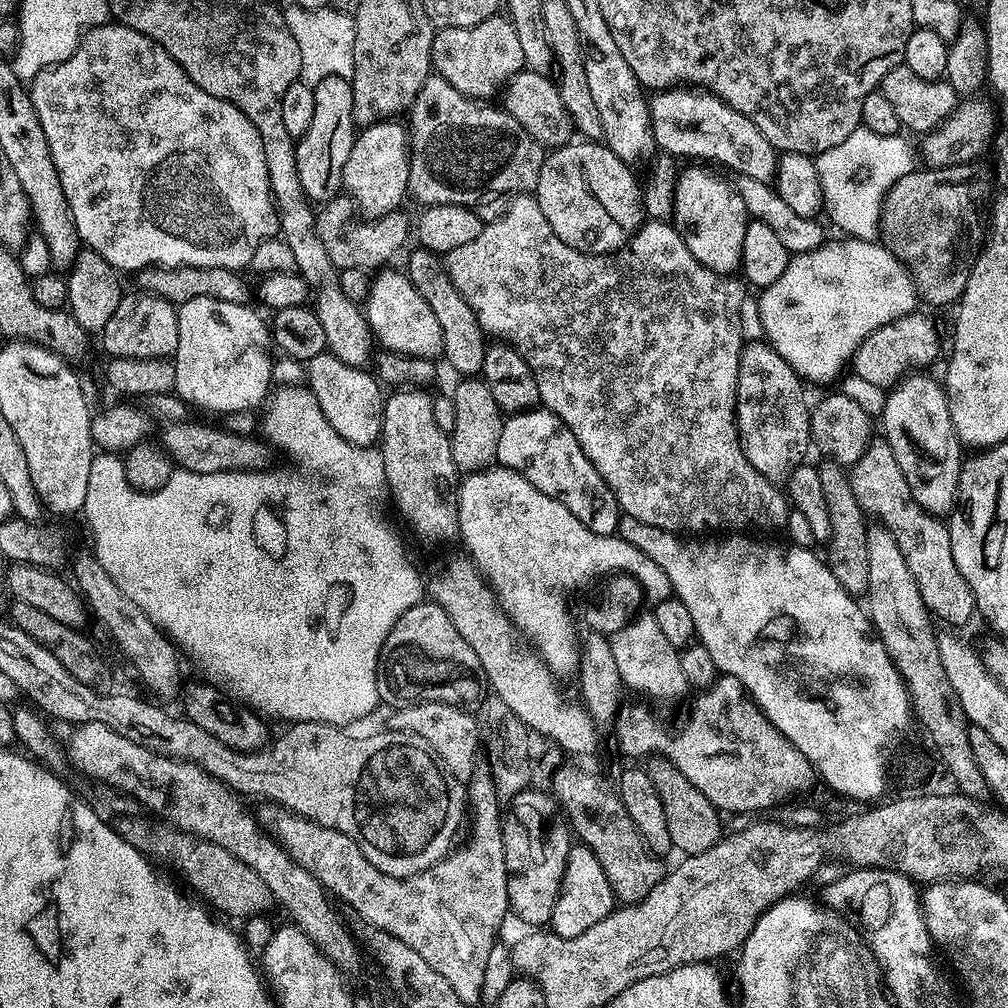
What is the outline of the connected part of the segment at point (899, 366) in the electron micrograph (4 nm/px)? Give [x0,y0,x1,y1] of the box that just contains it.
[850,312,940,390]

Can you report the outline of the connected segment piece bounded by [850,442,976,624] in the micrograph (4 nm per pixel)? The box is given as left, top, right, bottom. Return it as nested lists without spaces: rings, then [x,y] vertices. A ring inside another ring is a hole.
[[[883,442],[875,443],[857,464],[851,465],[850,475],[852,489],[865,513],[879,518],[890,534],[894,534],[898,550],[902,550],[902,558],[906,558],[906,566],[910,566],[910,574],[914,574],[918,582],[925,606],[938,620],[940,618],[948,624],[966,623],[974,616],[976,603],[966,578],[962,578],[962,570],[958,570],[954,563],[947,523],[918,506],[914,494],[910,494],[906,474],[902,474],[898,462],[894,462],[890,446]]]

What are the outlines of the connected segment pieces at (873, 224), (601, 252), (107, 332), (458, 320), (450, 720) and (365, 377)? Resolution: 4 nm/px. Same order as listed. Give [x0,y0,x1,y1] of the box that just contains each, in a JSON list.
[[815,128,916,241],[534,142,646,256],[102,290,178,358],[406,246,486,378],[390,702,482,782],[306,351,385,448]]

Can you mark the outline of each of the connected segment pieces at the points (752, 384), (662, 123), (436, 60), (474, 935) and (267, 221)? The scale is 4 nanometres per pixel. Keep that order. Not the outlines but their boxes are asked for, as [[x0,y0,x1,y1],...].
[[736,342,812,486],[647,86,778,184],[432,14,526,100],[284,800,509,1006],[30,22,280,274]]

